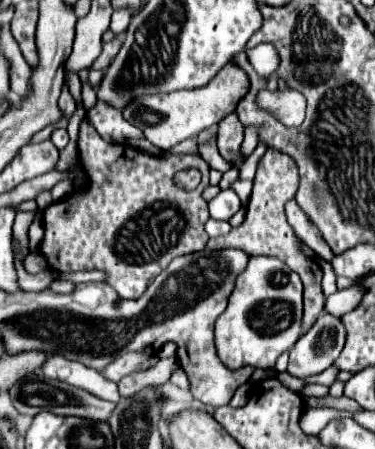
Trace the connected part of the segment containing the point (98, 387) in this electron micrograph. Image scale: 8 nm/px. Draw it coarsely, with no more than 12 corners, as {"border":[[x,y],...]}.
{"border":[[54,355],[42,367],[60,379],[100,399],[120,399],[116,383],[96,369]]}

